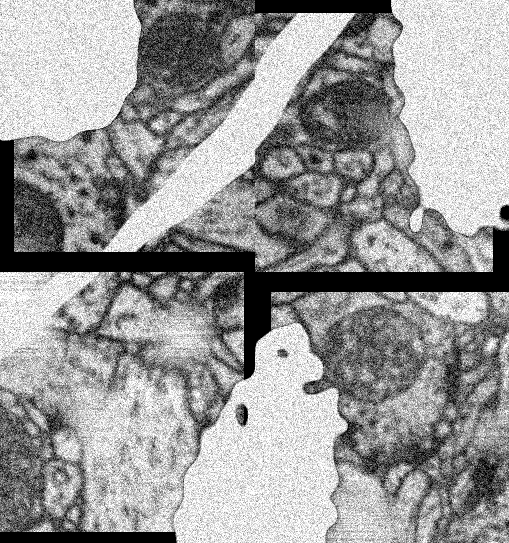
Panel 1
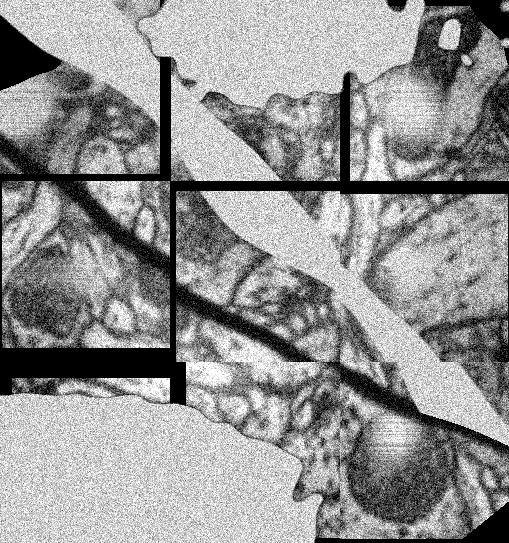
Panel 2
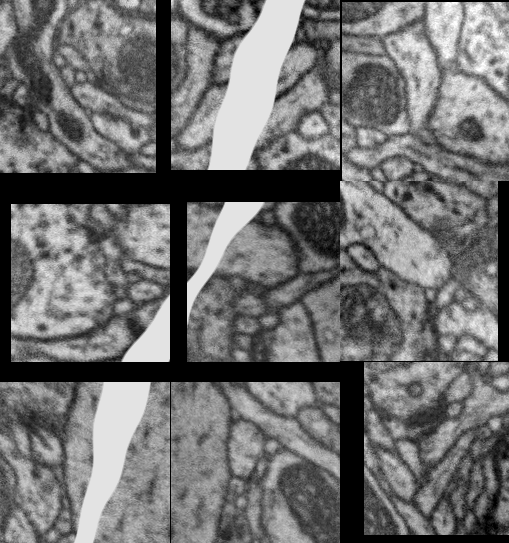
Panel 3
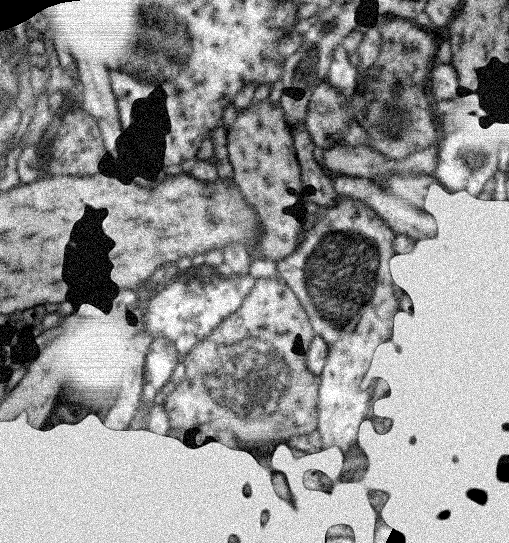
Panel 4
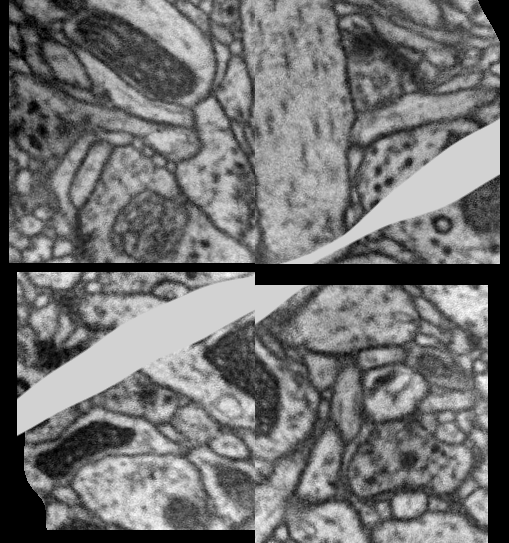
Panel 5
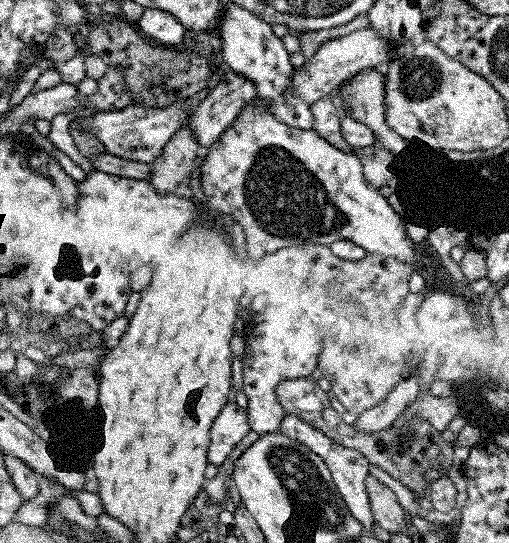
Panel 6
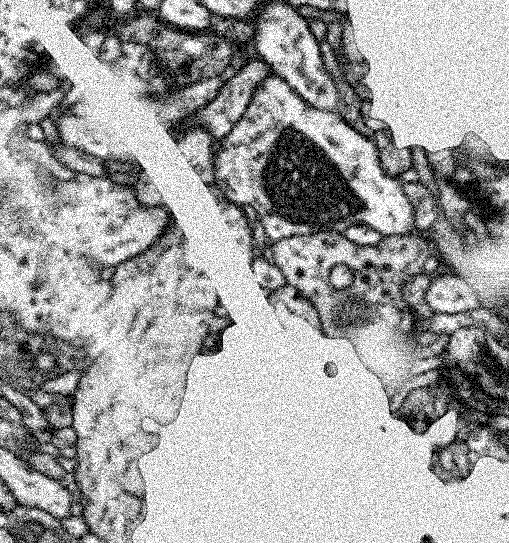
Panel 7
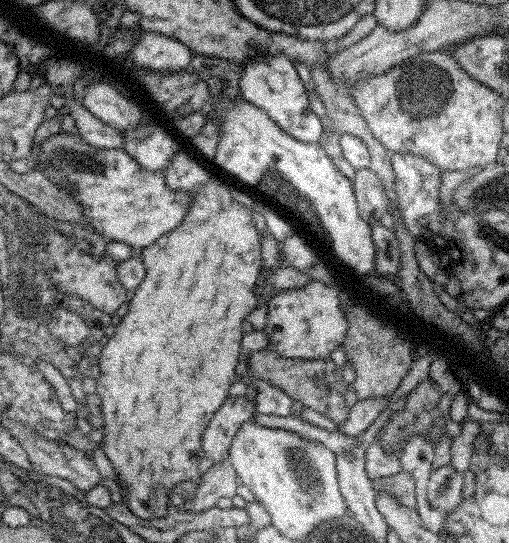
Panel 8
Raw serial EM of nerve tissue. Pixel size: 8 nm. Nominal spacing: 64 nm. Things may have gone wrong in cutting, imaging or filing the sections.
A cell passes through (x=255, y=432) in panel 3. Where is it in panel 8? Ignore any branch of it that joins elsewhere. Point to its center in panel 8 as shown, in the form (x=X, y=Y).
(x=216, y=440)

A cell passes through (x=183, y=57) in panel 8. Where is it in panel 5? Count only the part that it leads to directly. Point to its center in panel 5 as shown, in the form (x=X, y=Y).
(x=403, y=504)

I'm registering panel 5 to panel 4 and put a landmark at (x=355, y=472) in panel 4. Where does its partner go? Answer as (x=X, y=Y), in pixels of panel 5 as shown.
(x=50, y=320)

